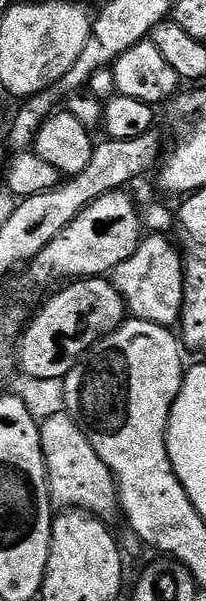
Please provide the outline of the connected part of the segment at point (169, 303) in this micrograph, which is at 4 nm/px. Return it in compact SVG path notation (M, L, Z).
M161 232L142 237L141 245L132 256L113 269L111 281L119 296L123 296L125 309L133 318L173 328L181 320L185 268L183 258L177 255L176 248L165 238L168 237Z

